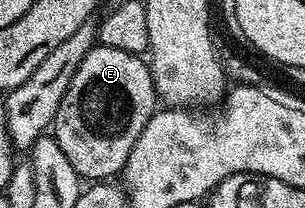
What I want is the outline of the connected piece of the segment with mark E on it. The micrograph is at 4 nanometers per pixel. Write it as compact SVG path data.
M98 44L88 52L88 56L84 56L80 68L76 68L76 76L72 76L68 92L64 92L64 100L60 100L52 135L80 179L110 180L121 175L136 140L140 140L140 132L144 132L155 109L154 76L149 65L139 55Z

